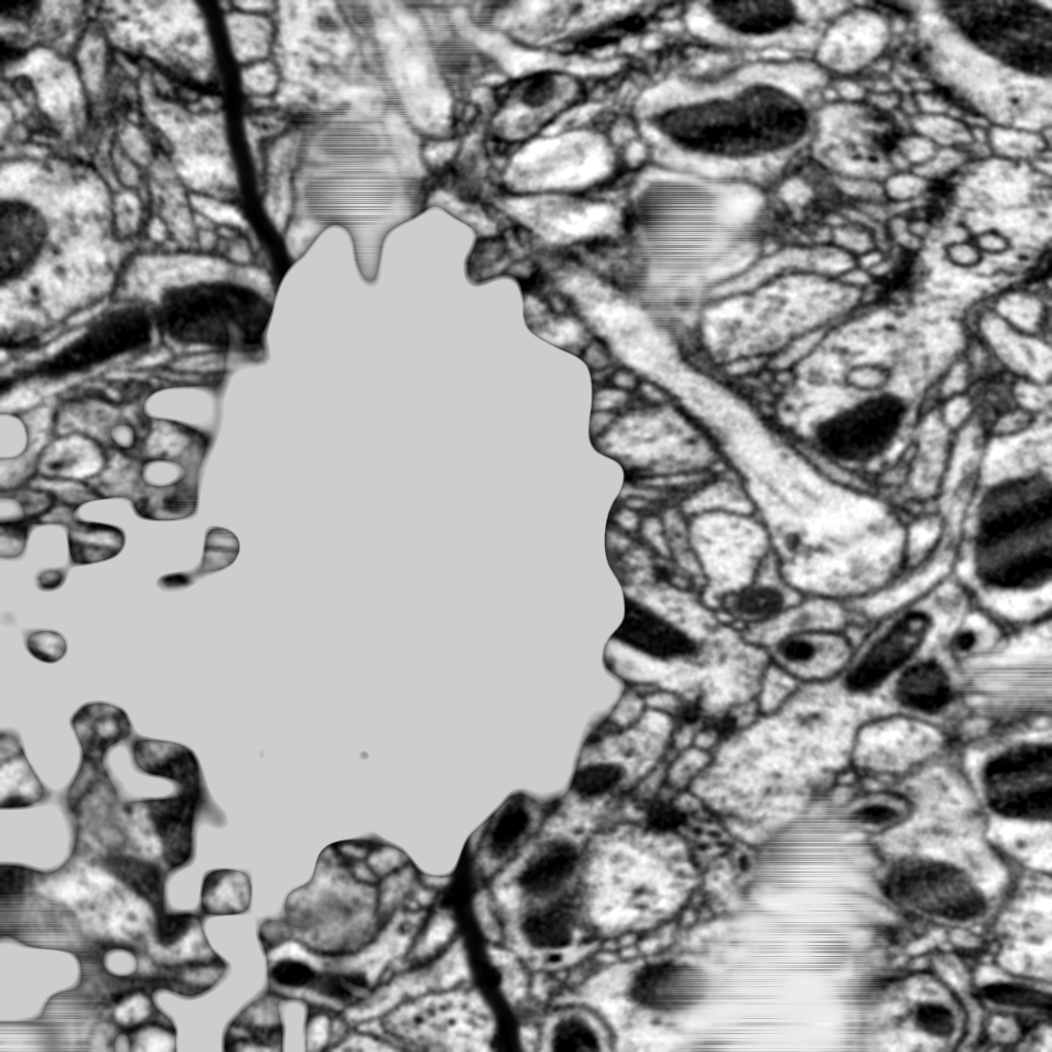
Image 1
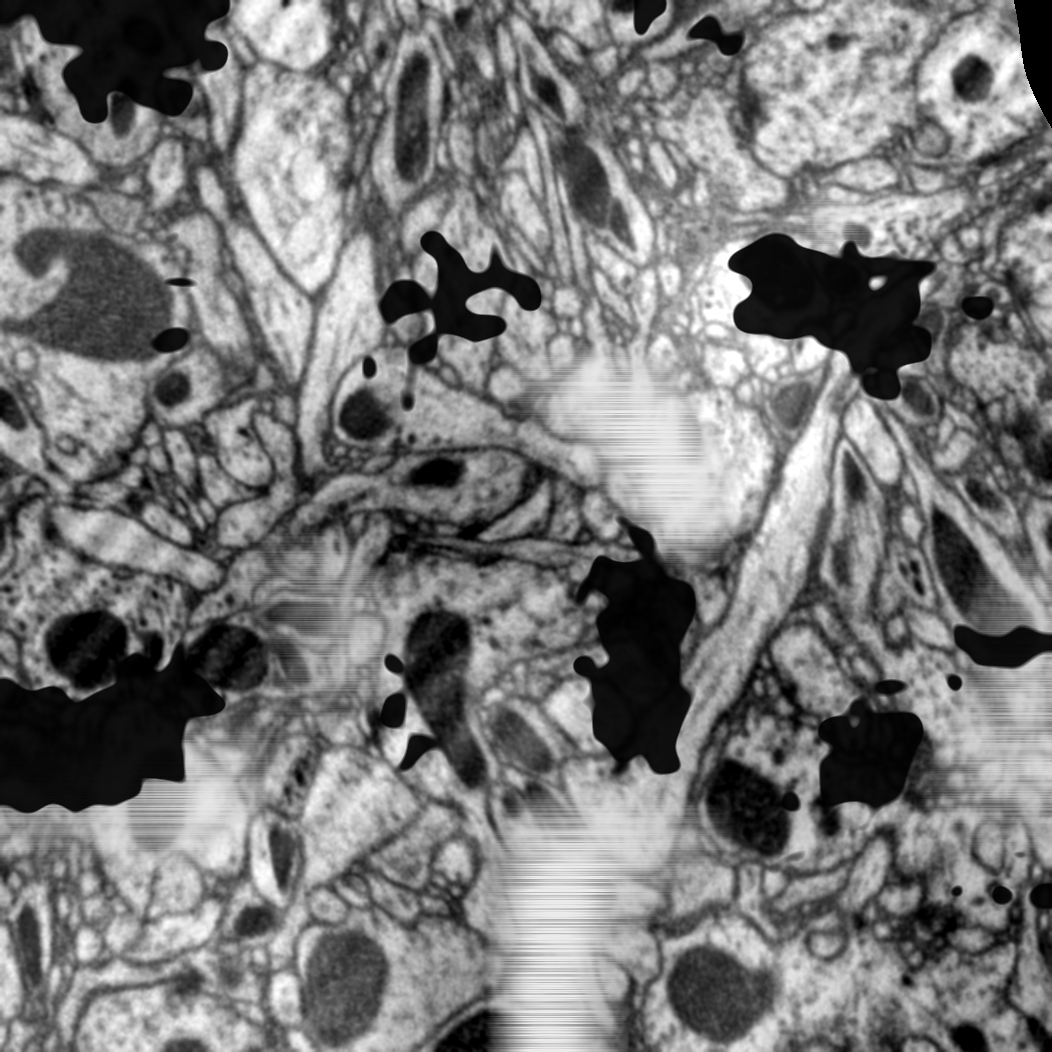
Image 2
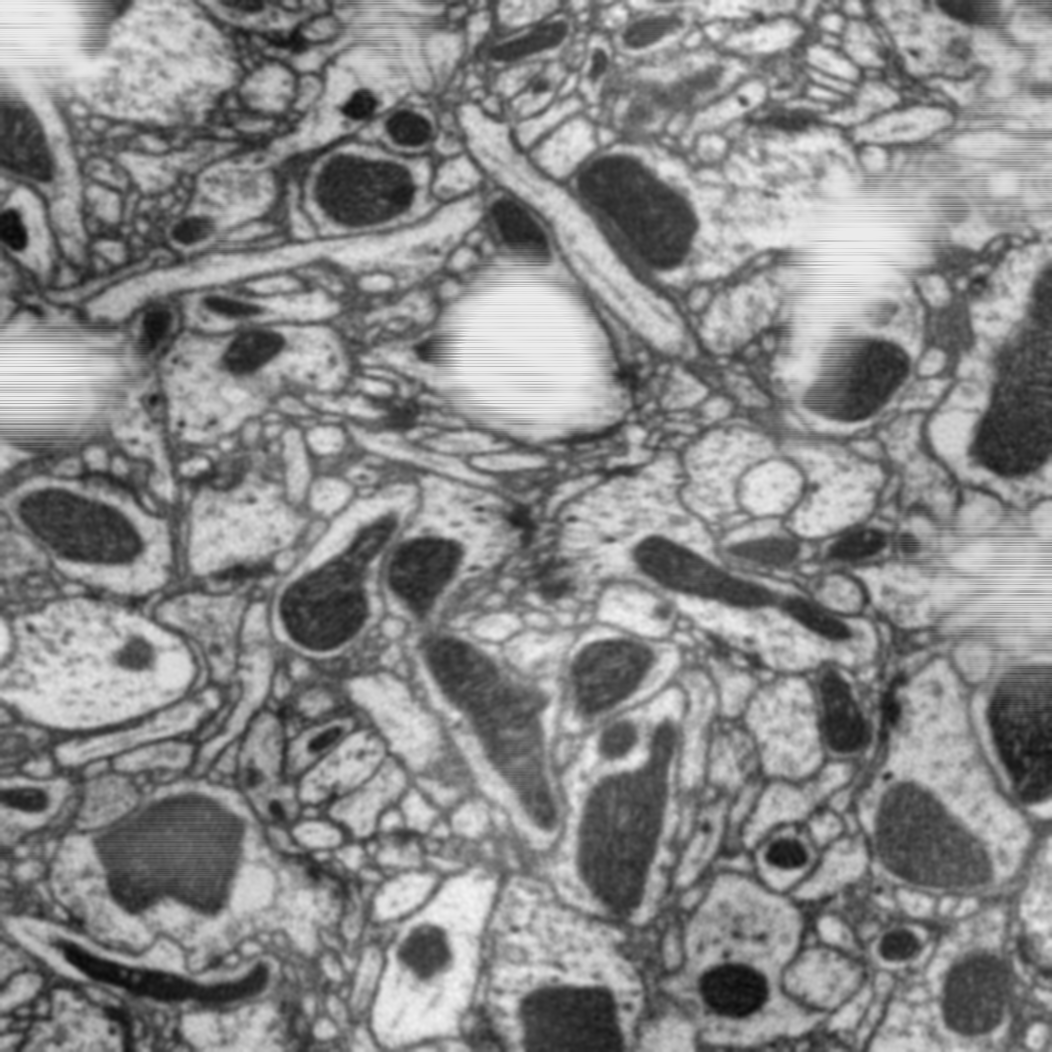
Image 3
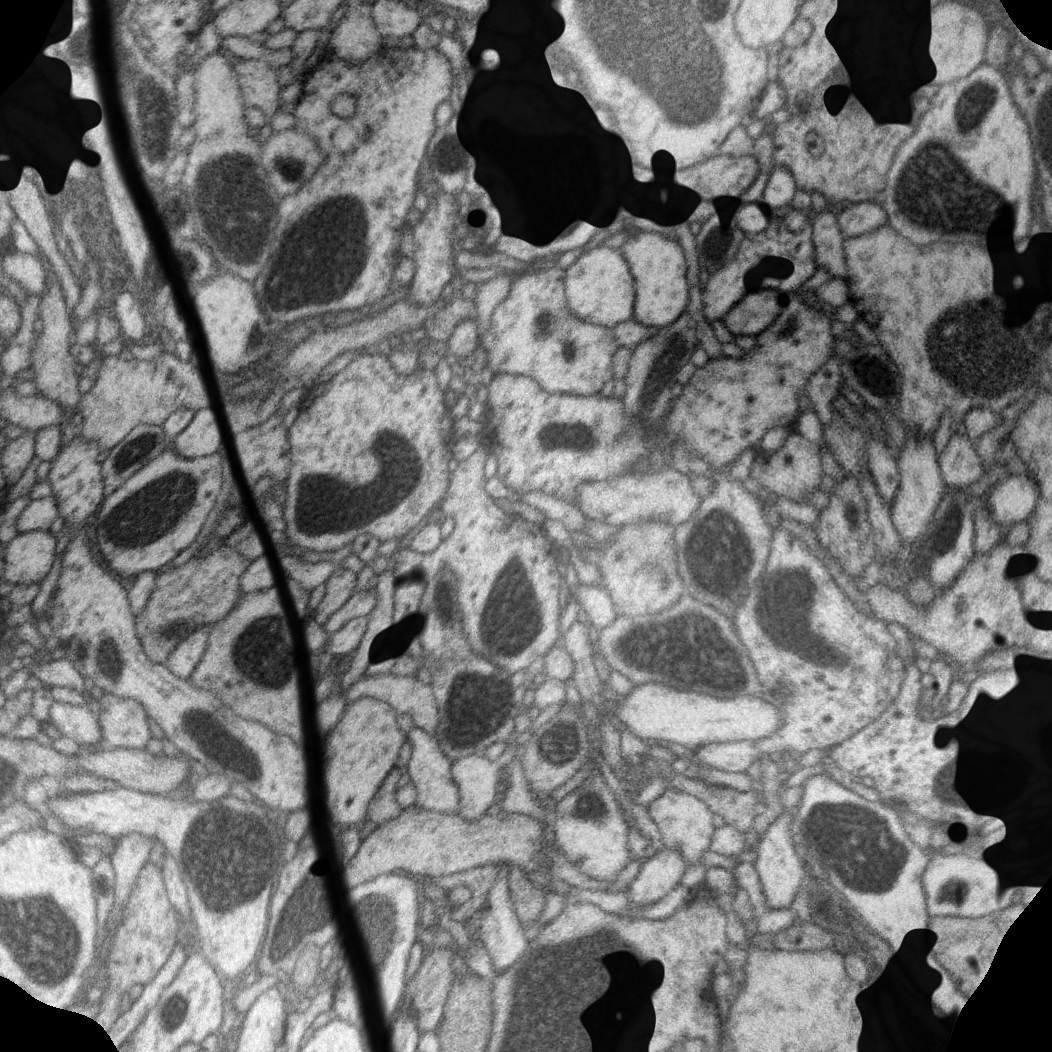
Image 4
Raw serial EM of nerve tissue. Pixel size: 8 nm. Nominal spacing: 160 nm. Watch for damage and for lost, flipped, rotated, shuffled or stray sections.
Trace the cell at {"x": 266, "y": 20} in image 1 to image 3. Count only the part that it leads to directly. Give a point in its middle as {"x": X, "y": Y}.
{"x": 266, "y": 91}

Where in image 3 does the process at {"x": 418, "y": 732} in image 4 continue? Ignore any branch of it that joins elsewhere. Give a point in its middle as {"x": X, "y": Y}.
{"x": 255, "y": 664}

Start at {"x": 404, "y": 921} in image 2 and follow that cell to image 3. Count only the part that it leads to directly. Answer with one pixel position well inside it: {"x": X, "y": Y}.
{"x": 774, "y": 804}

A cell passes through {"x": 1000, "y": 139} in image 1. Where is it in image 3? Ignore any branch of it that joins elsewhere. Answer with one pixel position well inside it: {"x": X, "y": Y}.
{"x": 914, "y": 125}

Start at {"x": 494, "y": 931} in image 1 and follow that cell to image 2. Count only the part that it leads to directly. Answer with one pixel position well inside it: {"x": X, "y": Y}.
{"x": 246, "y": 570}

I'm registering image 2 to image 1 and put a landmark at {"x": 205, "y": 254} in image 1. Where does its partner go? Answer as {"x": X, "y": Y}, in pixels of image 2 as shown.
{"x": 619, "y": 149}

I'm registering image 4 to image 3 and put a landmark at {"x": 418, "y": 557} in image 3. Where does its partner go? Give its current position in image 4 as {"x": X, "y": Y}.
{"x": 497, "y": 614}

